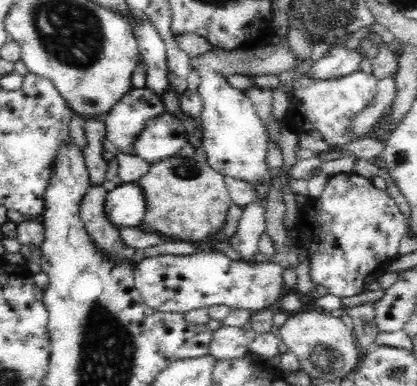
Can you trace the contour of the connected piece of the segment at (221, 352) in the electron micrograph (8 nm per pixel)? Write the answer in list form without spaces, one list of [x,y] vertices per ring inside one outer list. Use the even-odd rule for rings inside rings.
[[[221,326],[213,333],[208,354],[217,360],[228,360],[249,356],[245,329],[237,326]]]

